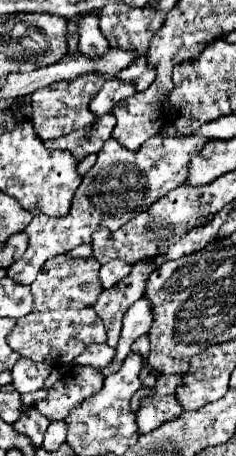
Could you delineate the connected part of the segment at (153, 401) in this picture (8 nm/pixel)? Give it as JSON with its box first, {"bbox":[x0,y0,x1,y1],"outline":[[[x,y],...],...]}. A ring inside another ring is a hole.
{"bbox":[135,376,183,434],"outline":[[[159,376],[155,390],[149,394],[149,398],[145,398],[141,410],[135,416],[141,434],[155,430],[163,422],[169,422],[183,412],[183,406],[179,406],[179,400],[175,398],[179,382],[181,376]]]}

